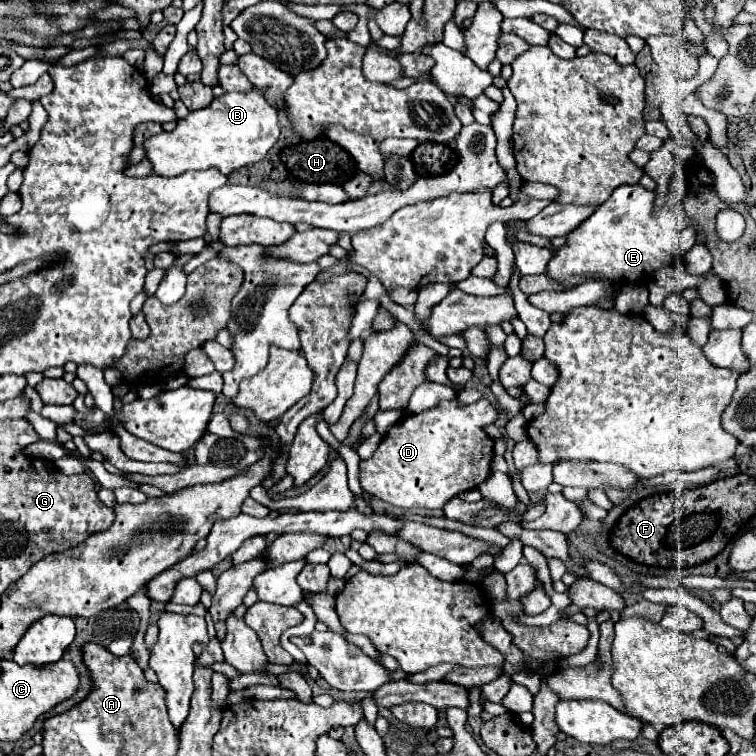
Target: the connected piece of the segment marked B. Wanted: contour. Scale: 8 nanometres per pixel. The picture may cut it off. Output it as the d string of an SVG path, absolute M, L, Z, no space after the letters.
M254 89L250 93L226 93L216 97L208 107L190 111L184 119L178 119L174 131L152 135L142 145L154 175L176 177L184 171L202 171L208 167L216 167L220 173L228 175L234 169L264 159L278 141L278 135L280 125L276 109L264 99L264 91Z

